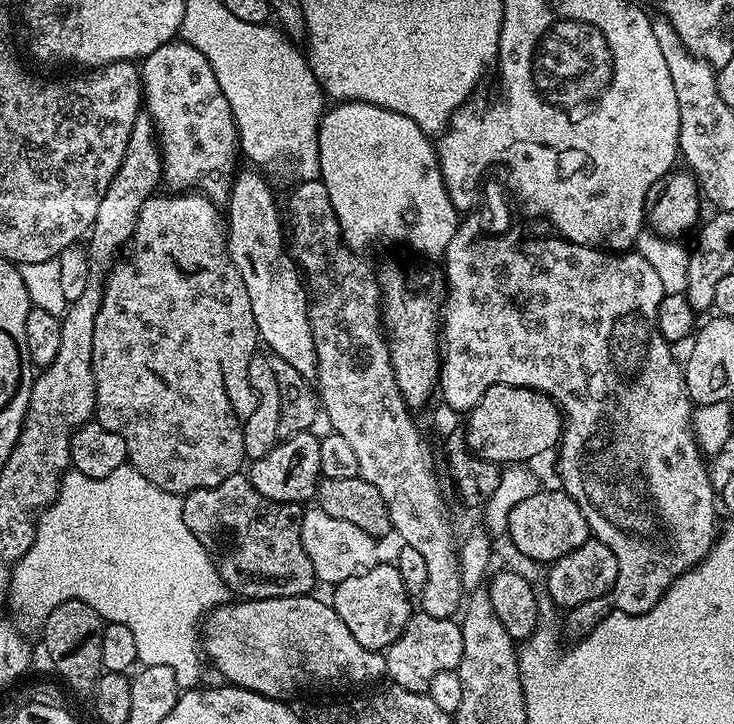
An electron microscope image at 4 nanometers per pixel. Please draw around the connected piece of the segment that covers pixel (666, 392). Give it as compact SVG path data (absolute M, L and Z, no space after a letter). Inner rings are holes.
M628 308L624 316L616 316L616 320L632 320L628 328L620 328L620 356L628 356L628 368L636 368L640 376L636 376L636 384L596 384L596 388L588 388L592 396L584 396L584 400L580 400L580 408L563 408L564 433L560 436L558 445L560 480L564 483L561 484L562 490L570 498L574 498L574 502L578 502L588 523L589 533L606 546L610 546L610 550L614 550L614 558L618 558L618 578L616 587L612 589L610 595L613 605L619 611L628 612L632 616L640 616L643 612L650 611L663 597L664 591L675 582L676 577L695 568L708 555L712 545L718 539L715 528L718 488L715 483L712 485L712 480L704 469L702 452L697 447L696 438L693 436L694 404L688 397L681 361L676 361L676 356L672 353L673 345L665 340L655 328L648 325L648 318L655 315L656 311L652 308ZM644 340L652 340L652 344L644 348Z

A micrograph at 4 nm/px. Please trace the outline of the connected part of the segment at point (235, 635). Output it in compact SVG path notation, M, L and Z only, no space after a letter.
M315 595L287 596L269 600L241 599L241 604L225 602L213 609L208 633L203 633L202 644L212 655L212 664L225 676L229 685L245 688L272 700L284 700L313 680L316 684L372 684L384 680L388 667L384 652L362 646L350 634L346 622L338 618L331 603L315 600Z

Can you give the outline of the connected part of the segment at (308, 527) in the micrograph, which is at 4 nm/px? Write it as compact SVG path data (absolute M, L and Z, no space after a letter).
M312 506L300 518L302 546L306 546L306 555L314 565L314 574L321 585L335 586L346 578L354 578L358 574L366 574L374 565L381 563L380 548L377 537L366 534L366 530L358 530L354 522L346 522L342 518L334 518L326 514L319 506Z

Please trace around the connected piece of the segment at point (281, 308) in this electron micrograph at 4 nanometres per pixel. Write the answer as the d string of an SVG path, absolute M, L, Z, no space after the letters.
M237 171L236 179L232 181L232 192L226 201L228 253L234 266L238 266L238 274L242 274L242 282L246 282L246 294L250 294L250 310L254 310L254 322L263 347L265 344L269 348L267 351L276 360L290 362L290 366L294 366L298 374L312 378L316 375L316 351L308 317L310 297L293 253L286 247L286 230L280 226L280 220L282 224L282 212L281 209L280 212L276 209L276 196L272 193L271 186L256 172Z

